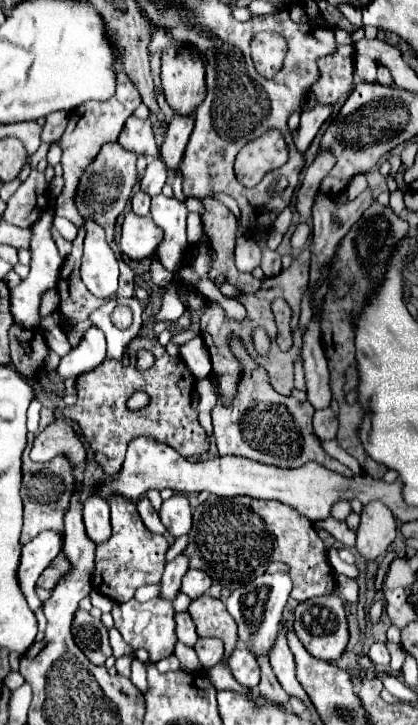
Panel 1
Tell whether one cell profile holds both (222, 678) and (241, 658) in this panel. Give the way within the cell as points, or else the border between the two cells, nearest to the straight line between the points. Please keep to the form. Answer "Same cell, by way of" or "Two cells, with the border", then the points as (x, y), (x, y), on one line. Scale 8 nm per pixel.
Two cells, with the border (227, 663), (235, 680), (242, 687), (249, 690)

